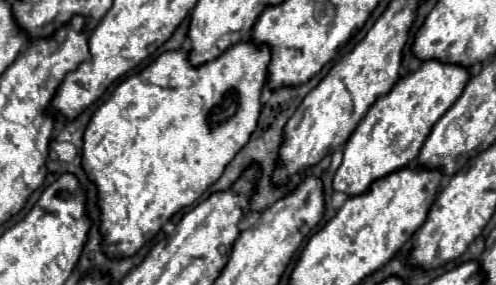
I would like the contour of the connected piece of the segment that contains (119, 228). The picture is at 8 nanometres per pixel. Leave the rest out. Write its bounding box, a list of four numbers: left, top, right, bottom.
[82,41,270,257]

